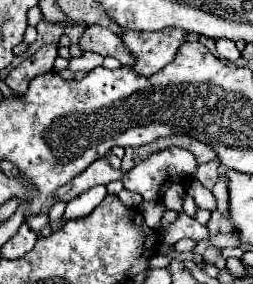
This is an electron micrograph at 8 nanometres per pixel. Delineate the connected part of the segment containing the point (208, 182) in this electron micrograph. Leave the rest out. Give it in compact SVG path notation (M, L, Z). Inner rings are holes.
M214 159L214 161L210 161L210 163L204 163L204 165L200 165L198 167L198 171L196 171L196 179L206 187L206 189L212 189L214 185L216 185L216 181L218 181L218 167L220 167L220 161L218 159Z

